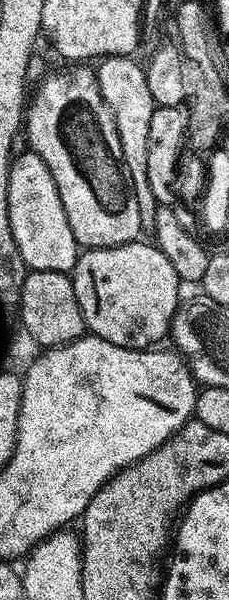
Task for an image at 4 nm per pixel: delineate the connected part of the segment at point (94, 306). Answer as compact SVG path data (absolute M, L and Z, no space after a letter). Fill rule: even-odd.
M136 239L131 244L79 251L78 261L72 273L76 302L80 302L85 331L91 336L99 336L104 338L104 342L112 342L121 348L146 350L157 345L154 344L157 340L165 341L174 311L180 303L178 297L180 281L176 270L172 270L172 262L168 262L168 258L164 258L164 254L153 243L142 243L141 239Z

